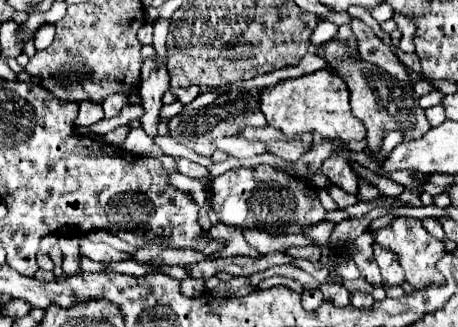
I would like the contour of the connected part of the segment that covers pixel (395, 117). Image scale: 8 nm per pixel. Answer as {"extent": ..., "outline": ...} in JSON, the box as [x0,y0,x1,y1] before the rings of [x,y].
{"extent":[317,36,429,152],"outline":[[[339,36],[327,40],[325,44],[321,44],[317,56],[327,60],[327,70],[337,72],[337,76],[345,80],[351,92],[351,110],[367,128],[367,142],[371,152],[379,152],[383,130],[401,130],[403,134],[407,134],[407,140],[417,138],[425,130],[429,130],[425,112],[419,106],[419,96],[413,92],[413,86],[399,84],[399,80],[393,80],[389,72],[381,72],[379,68],[373,68],[373,64],[369,64],[367,60],[361,60],[355,36],[351,40]]]}

